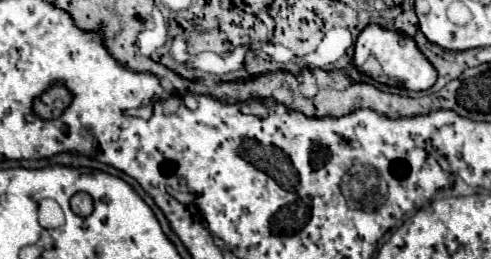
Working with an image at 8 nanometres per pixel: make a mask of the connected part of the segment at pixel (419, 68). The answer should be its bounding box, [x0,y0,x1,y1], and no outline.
[352,26,436,90]

